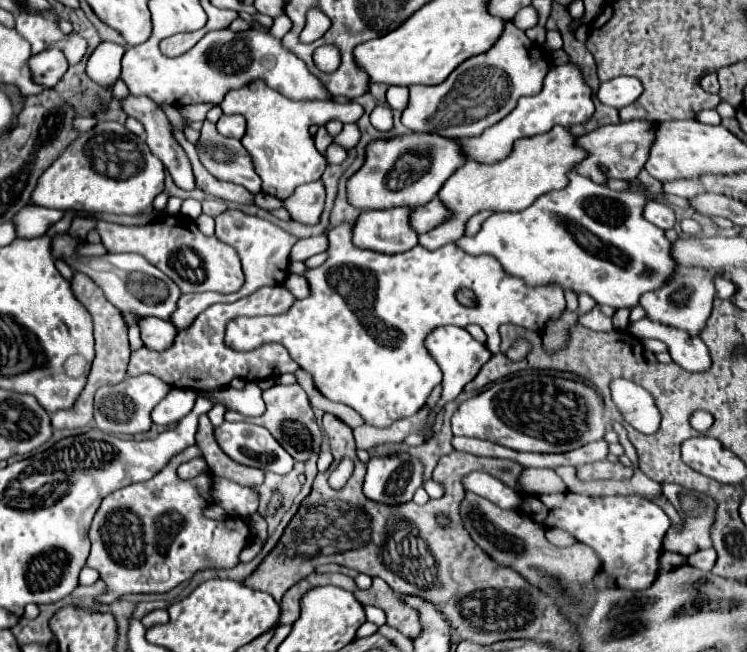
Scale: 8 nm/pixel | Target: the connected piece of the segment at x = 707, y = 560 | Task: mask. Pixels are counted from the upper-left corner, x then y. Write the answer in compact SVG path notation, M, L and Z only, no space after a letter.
M708 548L708 550L700 550L696 554L690 554L686 558L686 562L698 570L712 570L714 562L716 562L716 550Z

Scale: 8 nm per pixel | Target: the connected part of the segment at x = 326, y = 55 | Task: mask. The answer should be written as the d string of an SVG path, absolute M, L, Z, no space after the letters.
M322 46L314 52L314 62L322 72L336 70L336 66L340 64L340 52L334 46Z

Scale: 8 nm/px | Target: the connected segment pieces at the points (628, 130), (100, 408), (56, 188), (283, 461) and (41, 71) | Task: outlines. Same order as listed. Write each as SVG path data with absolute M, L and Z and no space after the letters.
M620 122L614 126L602 126L576 140L576 146L586 150L586 158L576 164L574 172L590 178L596 184L606 184L610 178L634 180L648 158L648 146L652 144L654 126L650 122Z
M142 374L136 378L126 378L116 386L104 386L96 392L94 398L94 424L98 430L108 434L140 434L146 432L152 424L150 412L152 408L170 392L166 382L152 374Z
M98 122L92 130L80 134L62 156L42 174L32 202L56 210L82 210L82 212L106 212L106 214L128 214L136 216L152 208L154 198L164 190L164 164L152 154L148 144L132 134L120 122Z
M224 422L222 426L216 428L214 432L216 436L216 442L218 446L224 450L224 454L228 454L234 462L238 464L244 464L244 466L252 466L252 468L258 468L262 472L274 472L274 474L288 474L294 466L294 460L292 456L274 440L274 436L262 428L262 426L256 426L256 424L246 424L246 422L236 422L236 424L230 424L230 422Z
M56 48L32 56L30 64L32 64L32 76L36 78L36 82L44 86L56 86L68 70L68 60Z

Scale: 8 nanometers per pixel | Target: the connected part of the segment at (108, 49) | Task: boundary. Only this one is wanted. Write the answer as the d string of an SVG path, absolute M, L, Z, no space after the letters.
M100 42L86 62L86 74L102 88L110 90L120 78L120 60L126 48L114 42Z

